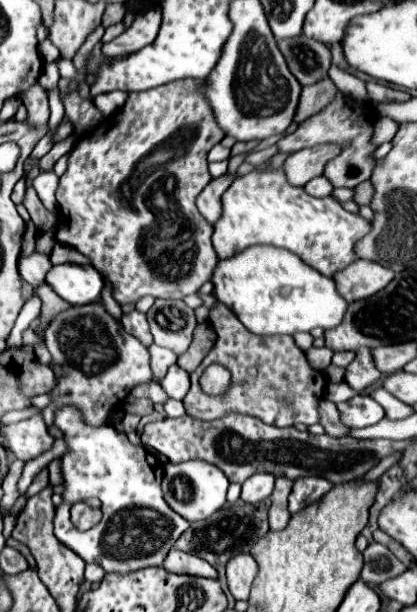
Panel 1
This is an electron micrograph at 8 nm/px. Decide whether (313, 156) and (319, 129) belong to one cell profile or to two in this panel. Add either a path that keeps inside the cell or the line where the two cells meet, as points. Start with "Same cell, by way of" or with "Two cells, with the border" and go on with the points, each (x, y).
Two cells, with the border (290, 154), (303, 148), (315, 147), (321, 144), (340, 144), (343, 151), (326, 165), (323, 175)

